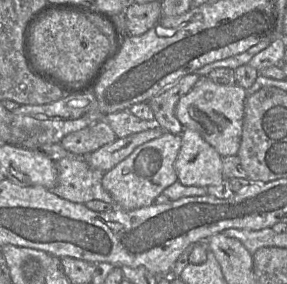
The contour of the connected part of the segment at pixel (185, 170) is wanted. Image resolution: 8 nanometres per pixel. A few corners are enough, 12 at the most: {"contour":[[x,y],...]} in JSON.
{"contour":[[183,129],[174,163],[184,186],[223,180],[223,157]]}

